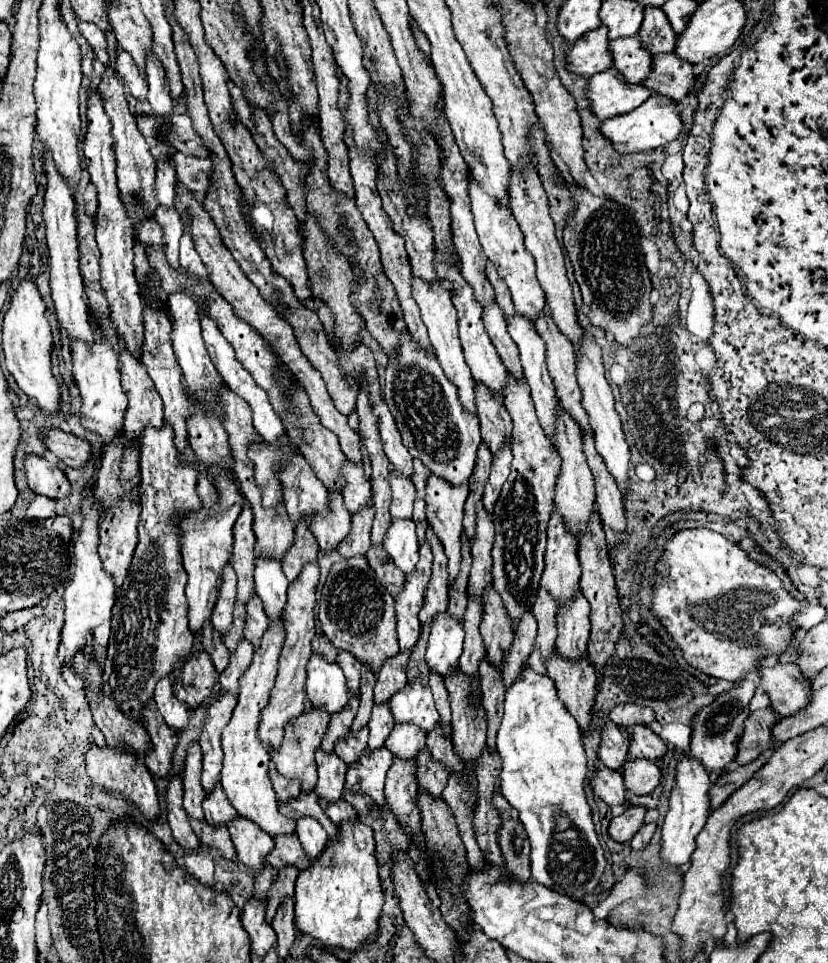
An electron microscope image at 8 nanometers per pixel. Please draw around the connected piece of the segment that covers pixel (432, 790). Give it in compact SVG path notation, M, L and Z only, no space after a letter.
M422 749L420 755L418 755L418 761L416 761L416 779L418 779L418 791L420 793L430 793L430 797L436 797L440 799L442 797L442 791L448 783L448 775L450 771L434 761L428 753L428 749Z

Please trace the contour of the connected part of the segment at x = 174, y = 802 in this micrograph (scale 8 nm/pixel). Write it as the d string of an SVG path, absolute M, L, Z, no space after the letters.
M180 775L170 779L166 801L168 801L168 823L170 823L170 829L172 829L172 835L174 835L176 843L182 849L186 849L188 853L198 851L200 841L194 835L194 831L188 823L188 815L182 807L182 779L180 779Z

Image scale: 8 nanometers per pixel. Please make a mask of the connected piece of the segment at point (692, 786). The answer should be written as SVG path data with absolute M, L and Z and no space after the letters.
M684 757L676 769L676 787L670 795L670 809L662 825L662 859L672 865L684 865L696 849L696 835L704 829L710 815L710 791L712 781L706 769L698 761Z

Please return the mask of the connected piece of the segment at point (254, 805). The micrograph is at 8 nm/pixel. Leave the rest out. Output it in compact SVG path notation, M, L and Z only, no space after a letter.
M282 621L270 623L268 631L262 637L260 647L254 653L250 669L242 675L240 681L240 693L238 693L238 705L232 713L230 725L226 725L222 733L222 749L224 749L224 767L222 767L222 787L226 791L226 797L230 799L232 807L238 811L240 817L246 817L254 821L264 833L268 835L296 835L296 821L284 817L278 811L278 801L268 777L268 763L270 753L264 749L264 745L258 741L258 717L264 709L270 689L274 687L276 669L278 669L278 655L282 649L284 633L282 633Z

